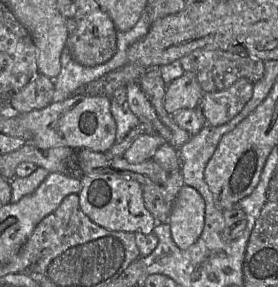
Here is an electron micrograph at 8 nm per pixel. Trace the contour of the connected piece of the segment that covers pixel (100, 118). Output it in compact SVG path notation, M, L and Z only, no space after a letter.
M74 94L60 102L51 102L43 109L20 114L24 127L30 132L30 142L39 149L68 147L106 153L116 143L116 124L110 111L111 98Z

